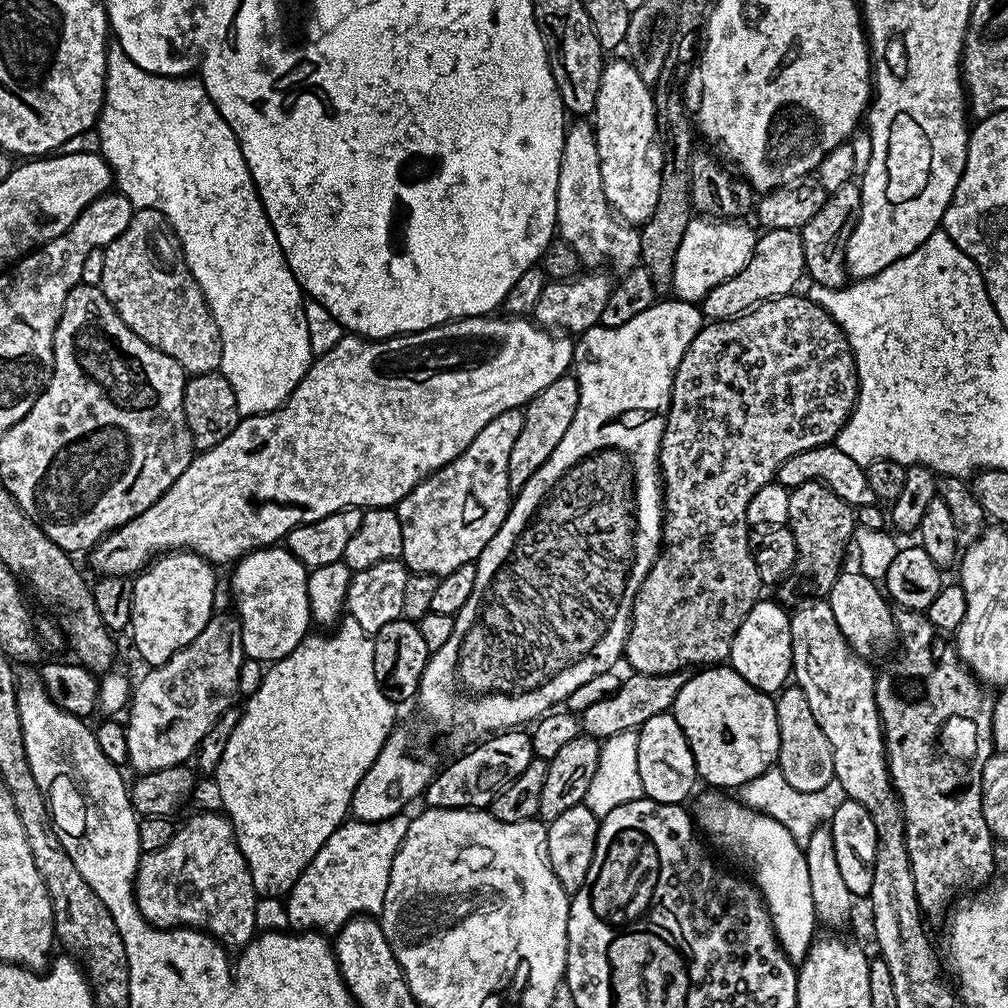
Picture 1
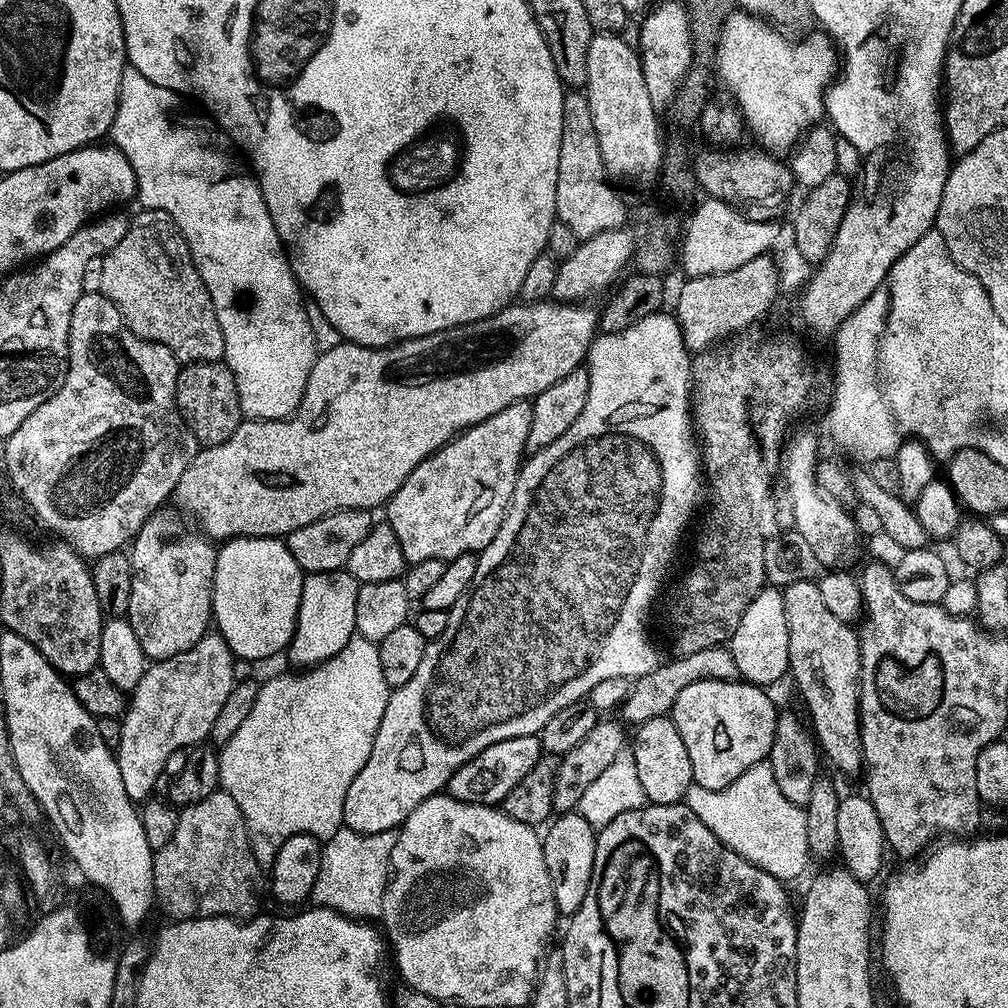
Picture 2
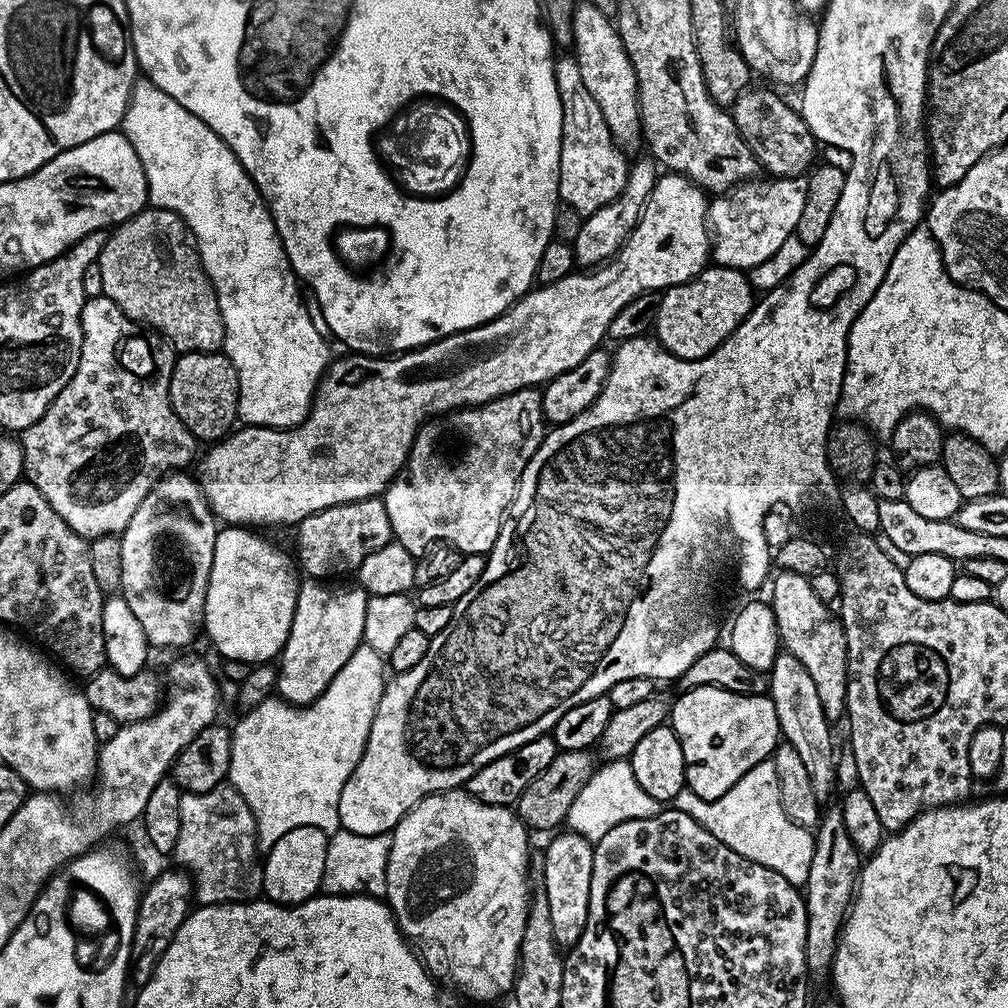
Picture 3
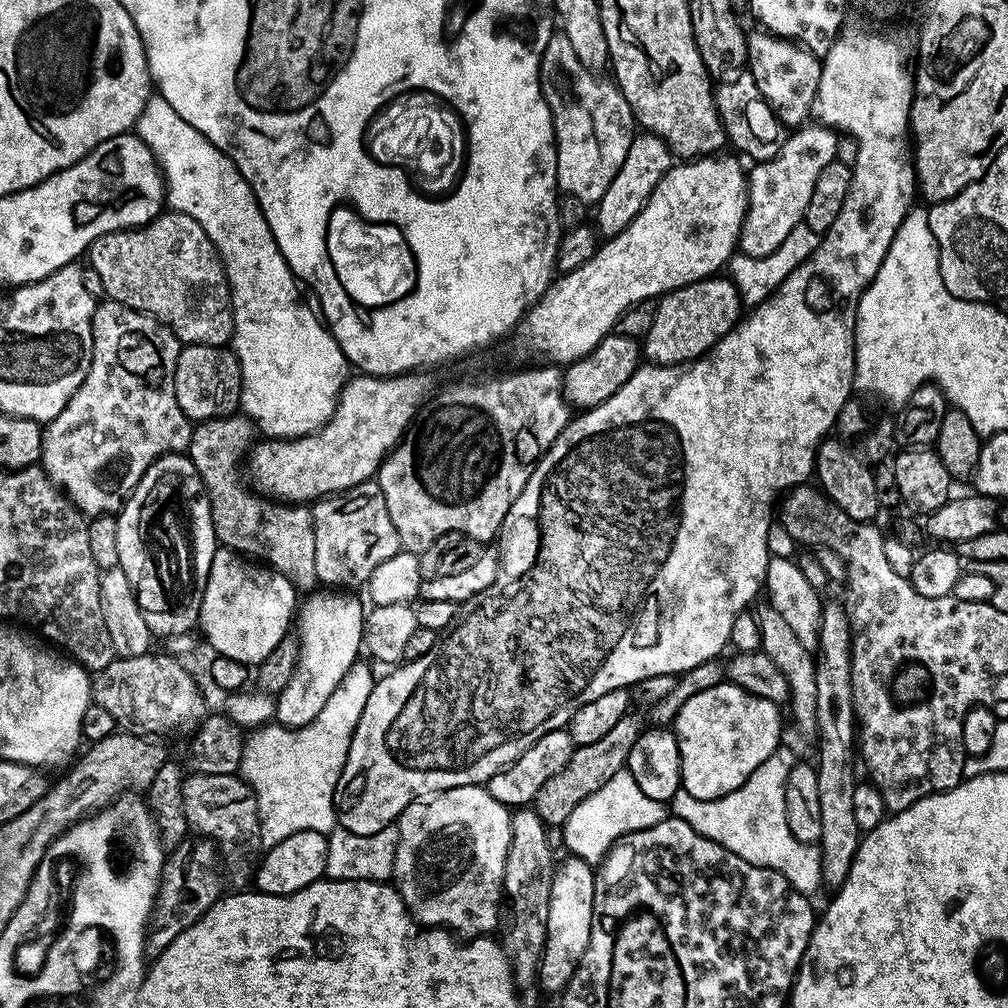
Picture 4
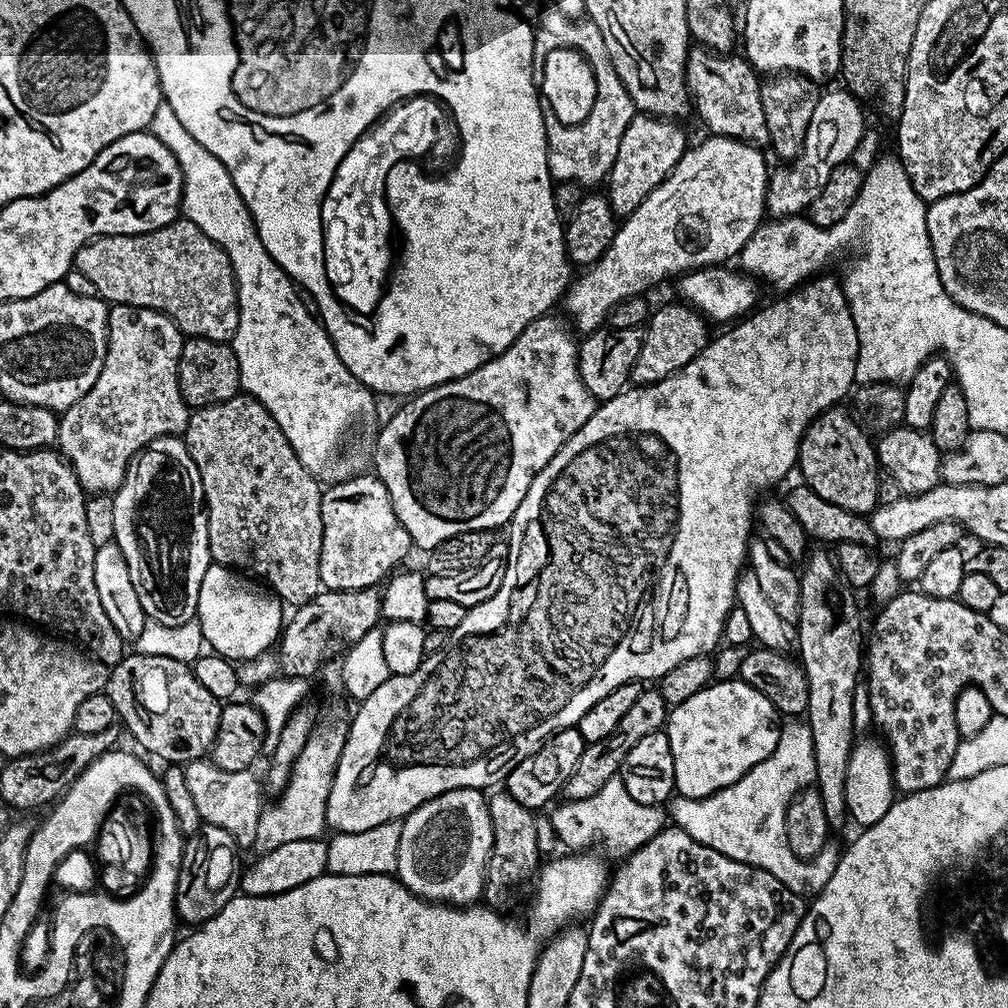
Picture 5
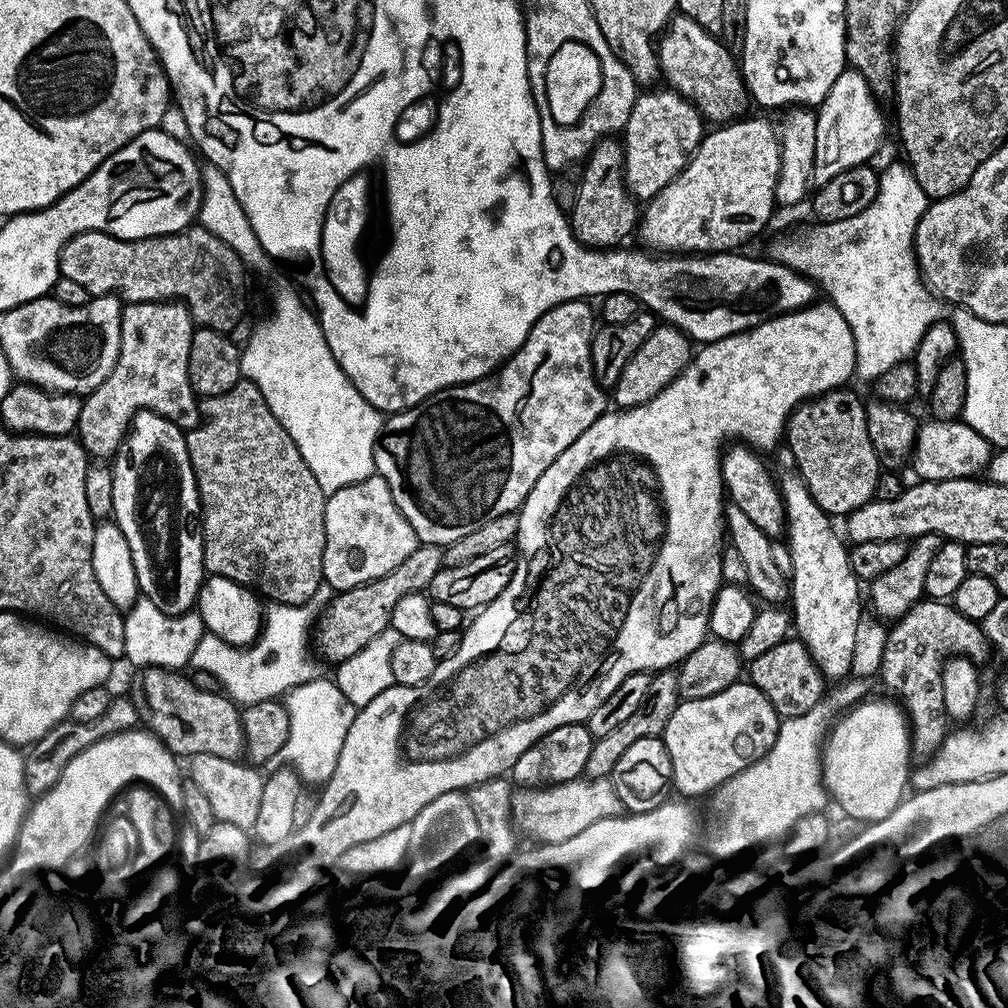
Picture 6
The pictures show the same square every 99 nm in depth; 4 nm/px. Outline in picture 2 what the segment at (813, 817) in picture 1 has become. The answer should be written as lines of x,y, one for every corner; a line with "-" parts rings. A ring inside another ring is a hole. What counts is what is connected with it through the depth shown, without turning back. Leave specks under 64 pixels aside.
767,762
750,766
750,770
734,778
730,786
719,790
693,783
686,803
724,845
754,866
766,870
775,880
789,882
798,879
810,861
804,808
790,802
790,798
785,798
782,790
778,790
774,770

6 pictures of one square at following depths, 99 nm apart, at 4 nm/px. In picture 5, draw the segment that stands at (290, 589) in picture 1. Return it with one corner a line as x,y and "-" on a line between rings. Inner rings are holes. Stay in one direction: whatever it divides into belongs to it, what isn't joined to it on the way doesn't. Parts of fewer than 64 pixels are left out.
211,563
203,575
196,620
200,623
205,645
215,655
223,656
231,662
243,662
256,659
279,641
280,633
286,623
286,608
275,592
261,586
255,579
221,564

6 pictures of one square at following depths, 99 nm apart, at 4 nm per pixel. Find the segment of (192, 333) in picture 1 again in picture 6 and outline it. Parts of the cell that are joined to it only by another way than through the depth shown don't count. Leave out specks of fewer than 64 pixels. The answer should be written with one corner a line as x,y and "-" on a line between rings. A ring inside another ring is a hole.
189,226
180,232
165,236
151,236
141,240
123,240
105,232
80,232
72,236
60,251
60,274
79,282
89,297
118,296
129,304
146,302
179,302
188,309
199,327
235,333
244,316
244,299
248,296
248,280
244,277
246,265
222,238
210,234
210,230

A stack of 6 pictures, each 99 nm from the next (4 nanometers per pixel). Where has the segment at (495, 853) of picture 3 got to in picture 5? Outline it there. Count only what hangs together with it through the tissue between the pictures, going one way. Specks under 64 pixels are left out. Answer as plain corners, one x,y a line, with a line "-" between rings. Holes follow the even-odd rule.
459,788
427,800
404,817
395,875
425,902
472,906
484,895
491,854
492,824
485,793
479,788

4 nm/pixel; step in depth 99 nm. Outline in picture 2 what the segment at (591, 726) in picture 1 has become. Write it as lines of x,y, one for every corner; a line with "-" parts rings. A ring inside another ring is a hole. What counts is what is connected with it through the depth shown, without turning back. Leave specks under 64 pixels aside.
723,644
709,646
706,650
694,650
694,654
676,656
671,659
665,659
654,670
650,670
650,674
635,677
630,694
618,709
618,716
621,716
619,719
625,725
639,726
650,722
650,718
668,716
678,694
682,694
682,690
686,690
686,686
694,686
694,682
703,680
730,682
741,679
738,662
734,662
731,647

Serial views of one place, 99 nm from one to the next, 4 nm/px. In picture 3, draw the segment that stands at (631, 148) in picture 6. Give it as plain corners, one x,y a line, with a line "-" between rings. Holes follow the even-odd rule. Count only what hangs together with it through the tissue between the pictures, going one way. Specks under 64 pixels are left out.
632,160
628,169
628,181
618,194
614,202
602,206
602,210
594,210
594,214
584,217
582,230
578,230
578,238
571,241
572,249
576,255
577,265
581,269
591,270
615,256
616,251
628,241
628,235
636,228
640,214
644,211
644,204
650,198
658,179
658,165
655,160

